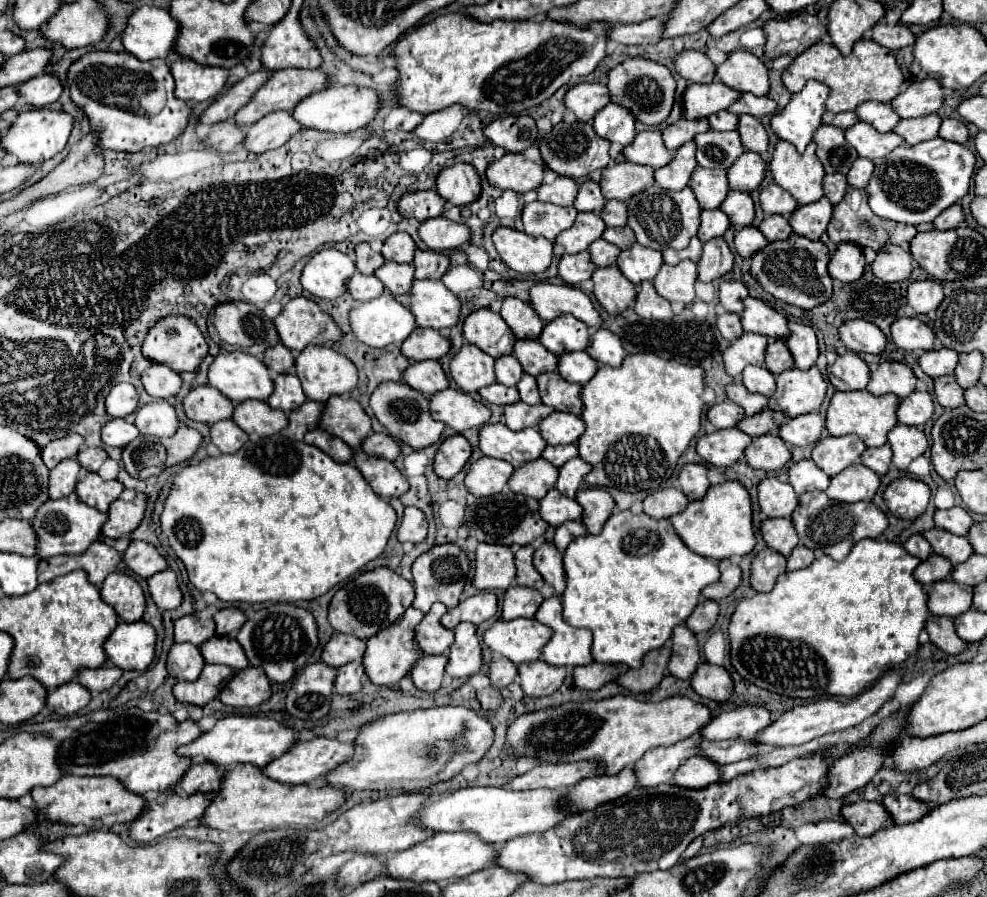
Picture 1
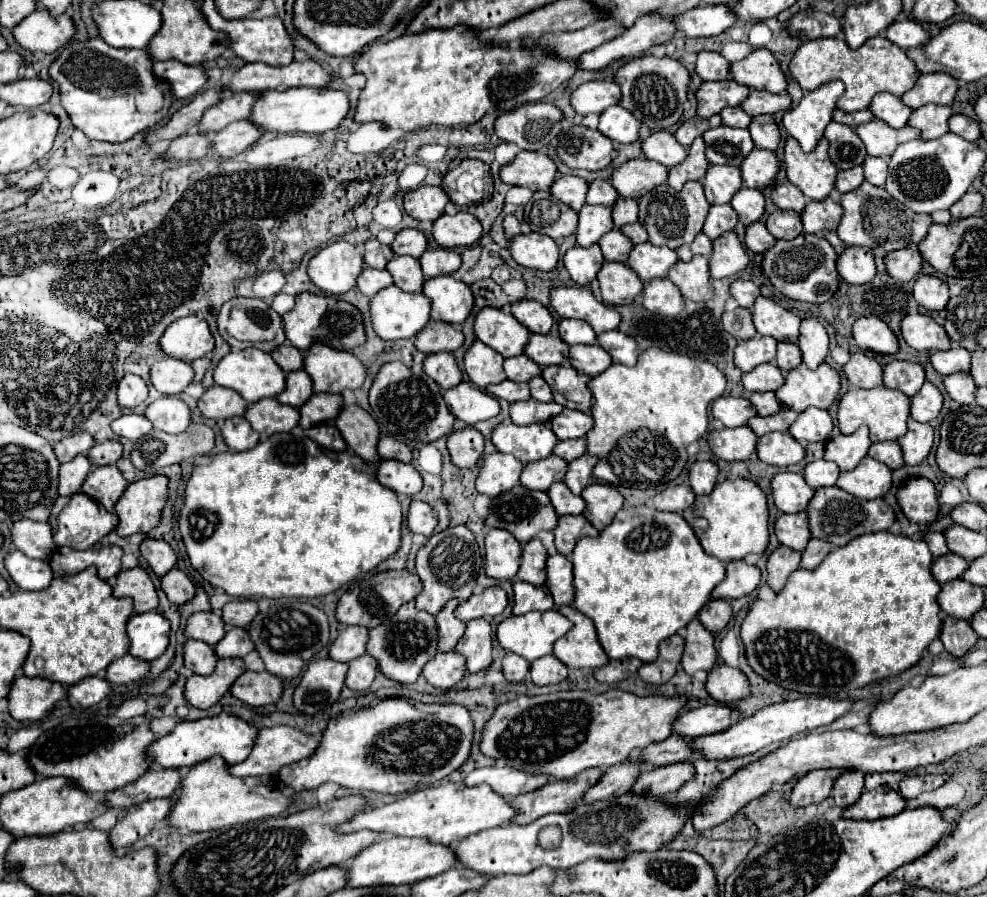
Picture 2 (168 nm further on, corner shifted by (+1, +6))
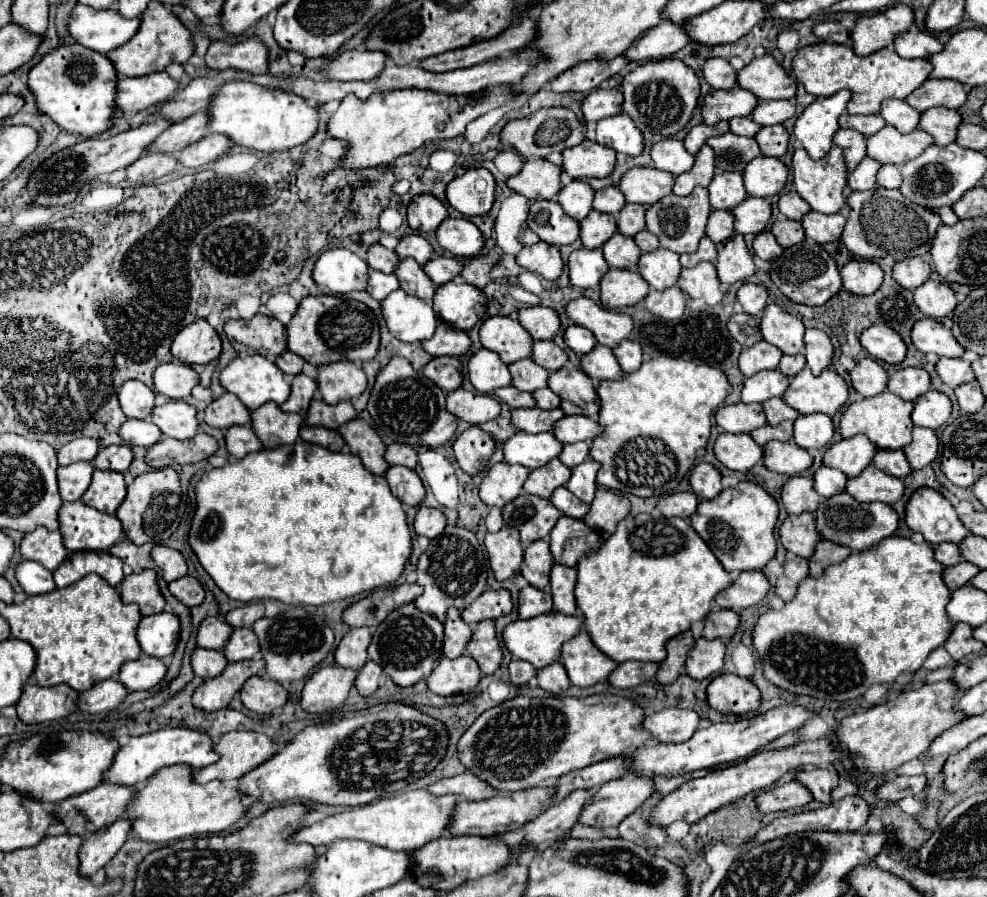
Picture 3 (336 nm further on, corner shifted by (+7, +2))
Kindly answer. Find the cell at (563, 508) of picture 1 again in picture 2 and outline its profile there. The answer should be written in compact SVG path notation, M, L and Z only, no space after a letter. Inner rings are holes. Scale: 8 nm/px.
M556 482L550 486L548 496L552 500L552 506L556 508L558 516L564 514L582 514L582 510L586 508L586 504L582 504L582 496L576 496L570 492L570 488L564 482Z

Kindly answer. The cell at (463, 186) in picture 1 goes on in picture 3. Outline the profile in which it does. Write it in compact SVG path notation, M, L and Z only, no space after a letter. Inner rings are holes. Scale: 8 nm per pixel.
M468 168L464 174L450 180L446 198L452 208L464 216L480 216L492 208L494 178L486 168Z

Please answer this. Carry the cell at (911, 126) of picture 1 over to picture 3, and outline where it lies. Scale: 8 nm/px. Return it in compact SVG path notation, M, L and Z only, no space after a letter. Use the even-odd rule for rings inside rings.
M928 108L920 114L920 124L924 132L934 136L934 142L938 146L948 146L956 140L956 128L962 122L960 114L950 108Z

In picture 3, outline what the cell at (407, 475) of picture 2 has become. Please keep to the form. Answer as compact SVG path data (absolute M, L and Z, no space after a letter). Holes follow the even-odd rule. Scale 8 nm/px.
M390 466L384 474L386 482L390 484L392 494L408 506L418 506L424 498L424 486L418 474L406 466Z

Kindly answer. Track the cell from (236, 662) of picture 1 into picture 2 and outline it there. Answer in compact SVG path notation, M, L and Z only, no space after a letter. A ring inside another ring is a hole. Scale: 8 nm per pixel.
M228 628L226 636L214 646L214 650L220 658L244 658L254 650L254 642L246 628Z

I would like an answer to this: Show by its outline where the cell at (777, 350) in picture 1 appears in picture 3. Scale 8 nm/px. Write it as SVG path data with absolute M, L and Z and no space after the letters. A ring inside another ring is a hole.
M798 354L798 356L782 356L782 360L780 360L780 364L778 364L778 370L782 372L782 374L786 374L788 378L792 378L792 376L796 376L802 368L806 366L806 360L804 360L804 356L802 354Z

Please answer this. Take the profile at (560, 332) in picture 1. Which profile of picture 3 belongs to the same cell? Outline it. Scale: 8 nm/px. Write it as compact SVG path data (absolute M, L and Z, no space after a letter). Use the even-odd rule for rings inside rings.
M570 324L566 330L564 330L564 342L568 348L572 348L574 352L578 354L586 354L594 348L596 340L594 340L594 334L582 326L576 326L576 324Z

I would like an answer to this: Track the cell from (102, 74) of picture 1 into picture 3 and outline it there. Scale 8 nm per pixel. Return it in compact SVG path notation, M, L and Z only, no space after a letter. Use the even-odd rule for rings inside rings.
M72 44L52 50L30 70L28 86L36 96L40 112L48 114L60 128L72 134L94 138L110 130L118 120L118 104L114 104L114 96L118 96L118 72L114 72L110 58L92 48Z

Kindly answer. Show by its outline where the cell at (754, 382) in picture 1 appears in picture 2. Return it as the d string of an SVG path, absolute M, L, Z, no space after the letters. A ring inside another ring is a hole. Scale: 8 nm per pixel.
M768 362L762 364L758 368L754 368L752 372L742 376L742 384L746 388L746 392L768 392L768 390L778 390L784 384L784 374L782 370Z

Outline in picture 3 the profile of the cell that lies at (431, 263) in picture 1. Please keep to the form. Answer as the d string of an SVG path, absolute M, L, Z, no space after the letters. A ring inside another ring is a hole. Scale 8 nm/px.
M434 256L430 258L424 266L424 272L430 276L430 280L440 286L440 284L446 284L450 282L454 276L460 274L462 270L462 260L458 258L446 258L446 256Z

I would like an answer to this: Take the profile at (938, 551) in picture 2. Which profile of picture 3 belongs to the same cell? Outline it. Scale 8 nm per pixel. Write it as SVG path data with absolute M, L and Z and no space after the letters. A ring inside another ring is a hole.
M942 542L934 548L934 558L944 564L944 566L954 566L960 562L960 552L958 552L958 546L956 544L950 544L950 542Z

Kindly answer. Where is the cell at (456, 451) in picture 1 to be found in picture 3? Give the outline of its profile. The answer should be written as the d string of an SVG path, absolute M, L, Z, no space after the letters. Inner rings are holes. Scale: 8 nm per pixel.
M470 426L452 444L456 462L466 474L478 474L494 452L494 440L478 426Z

